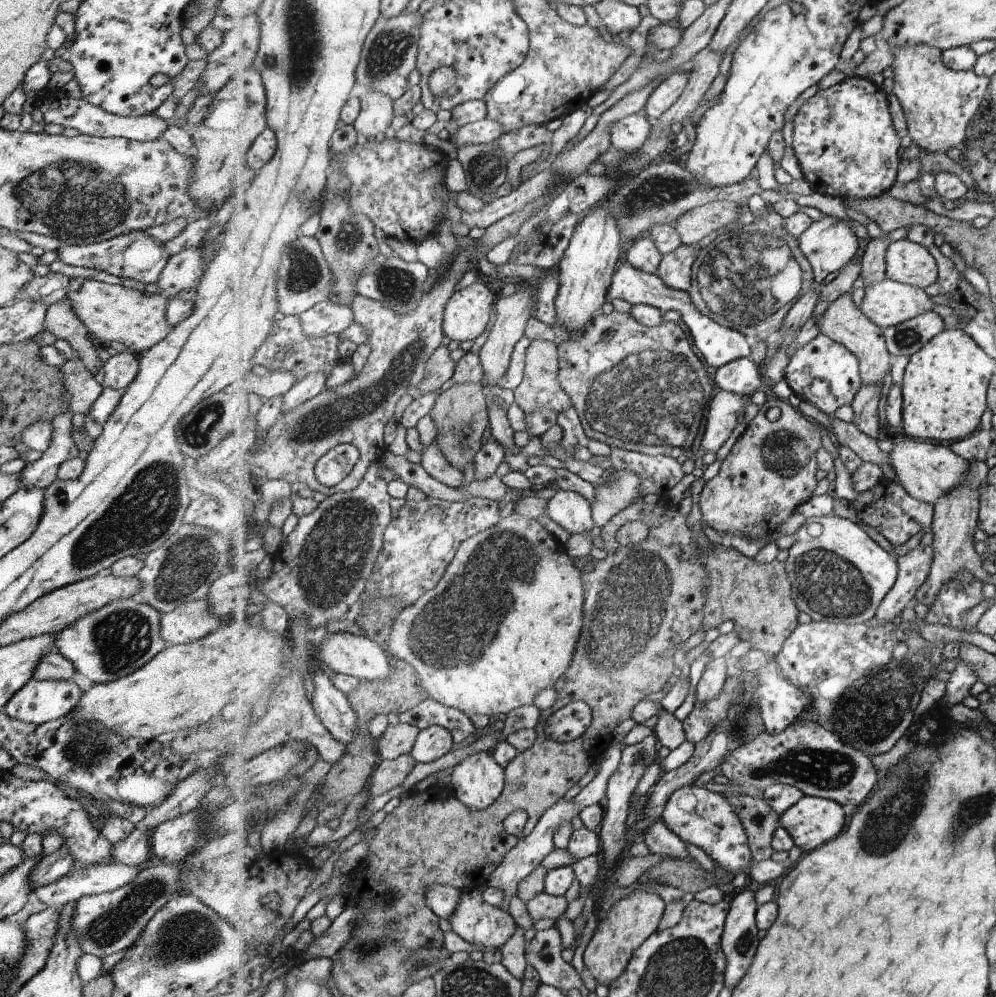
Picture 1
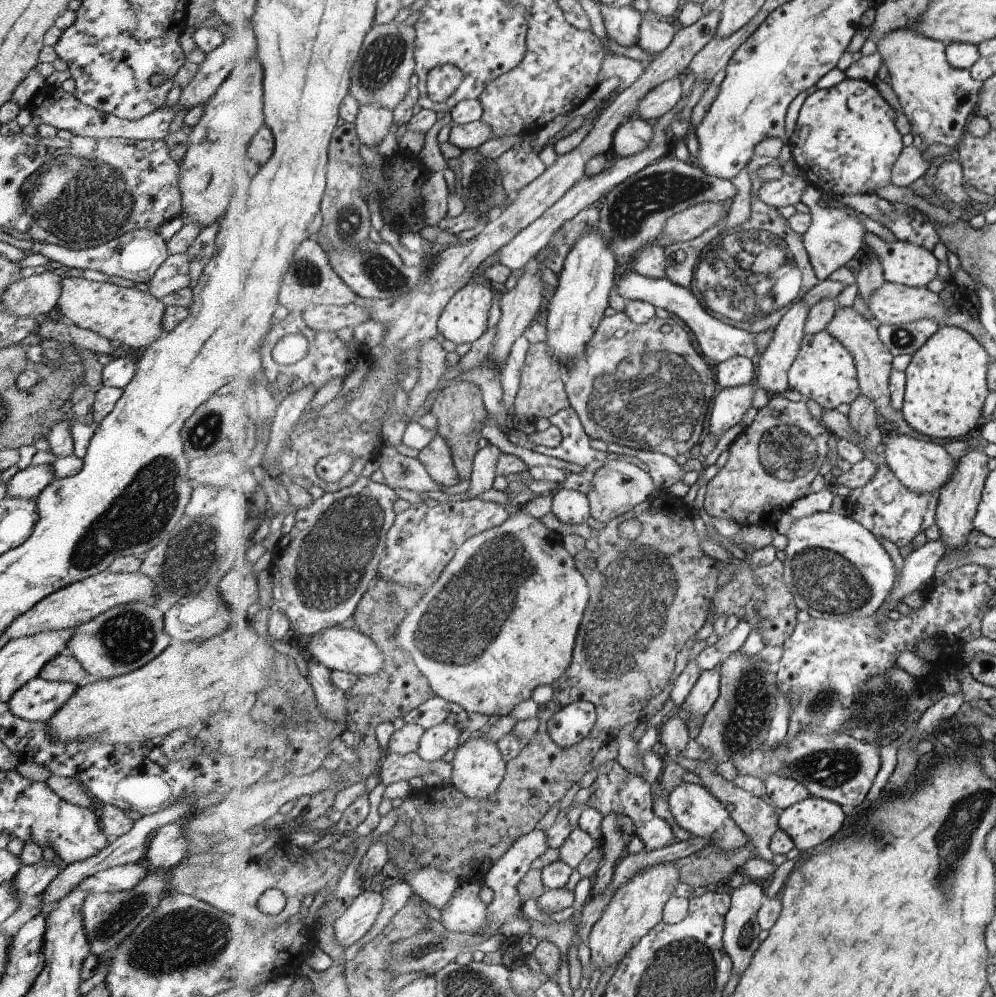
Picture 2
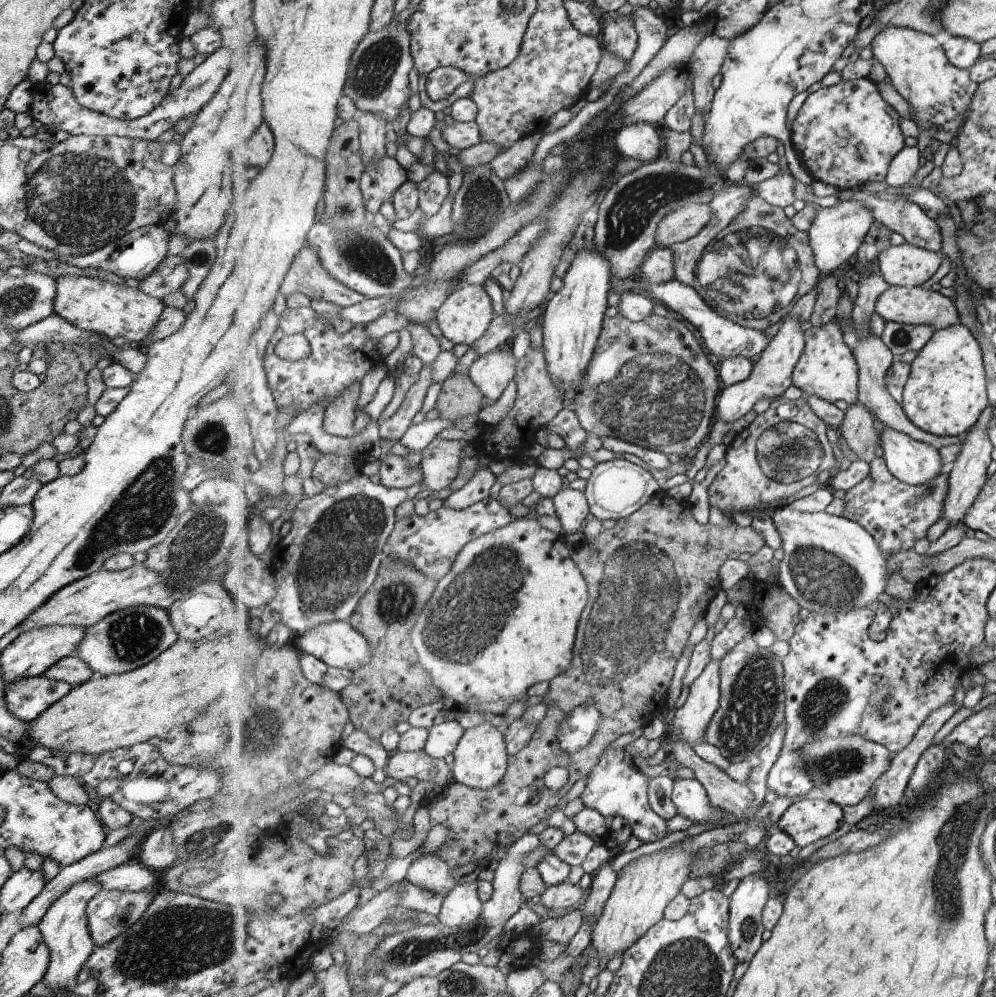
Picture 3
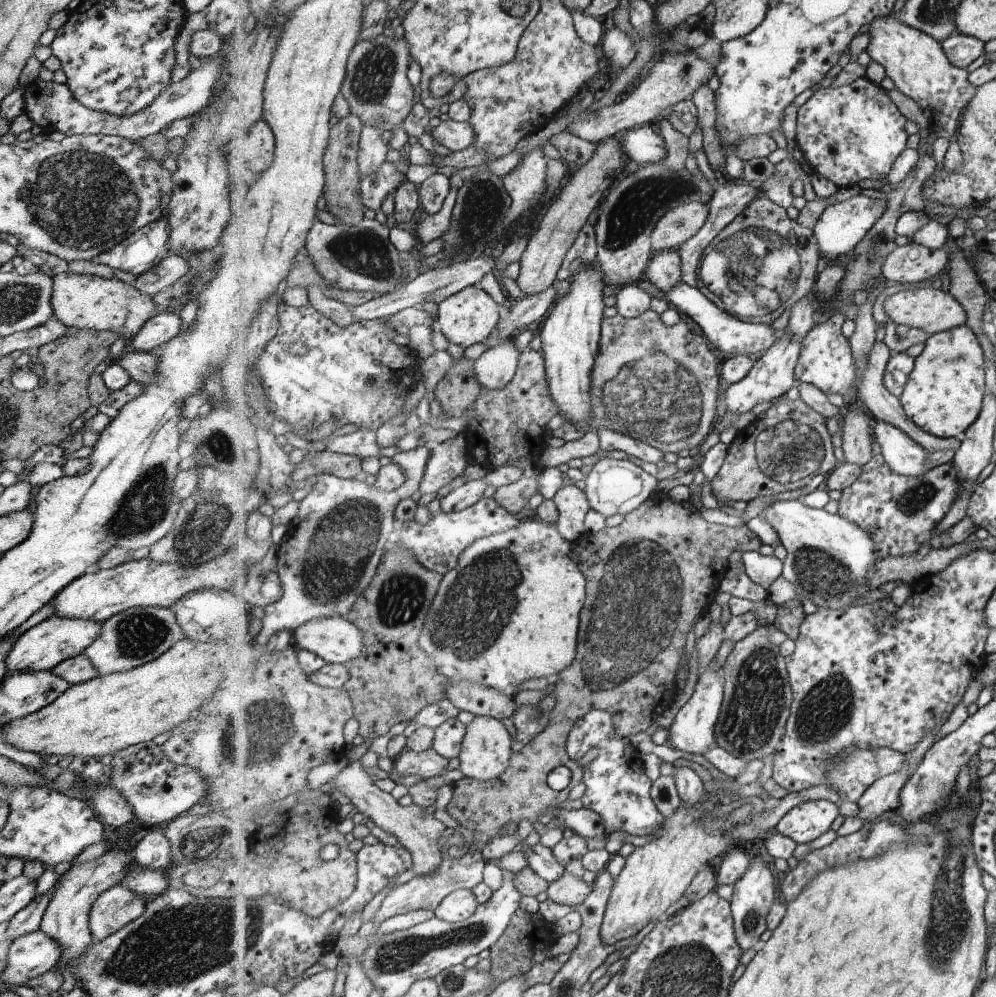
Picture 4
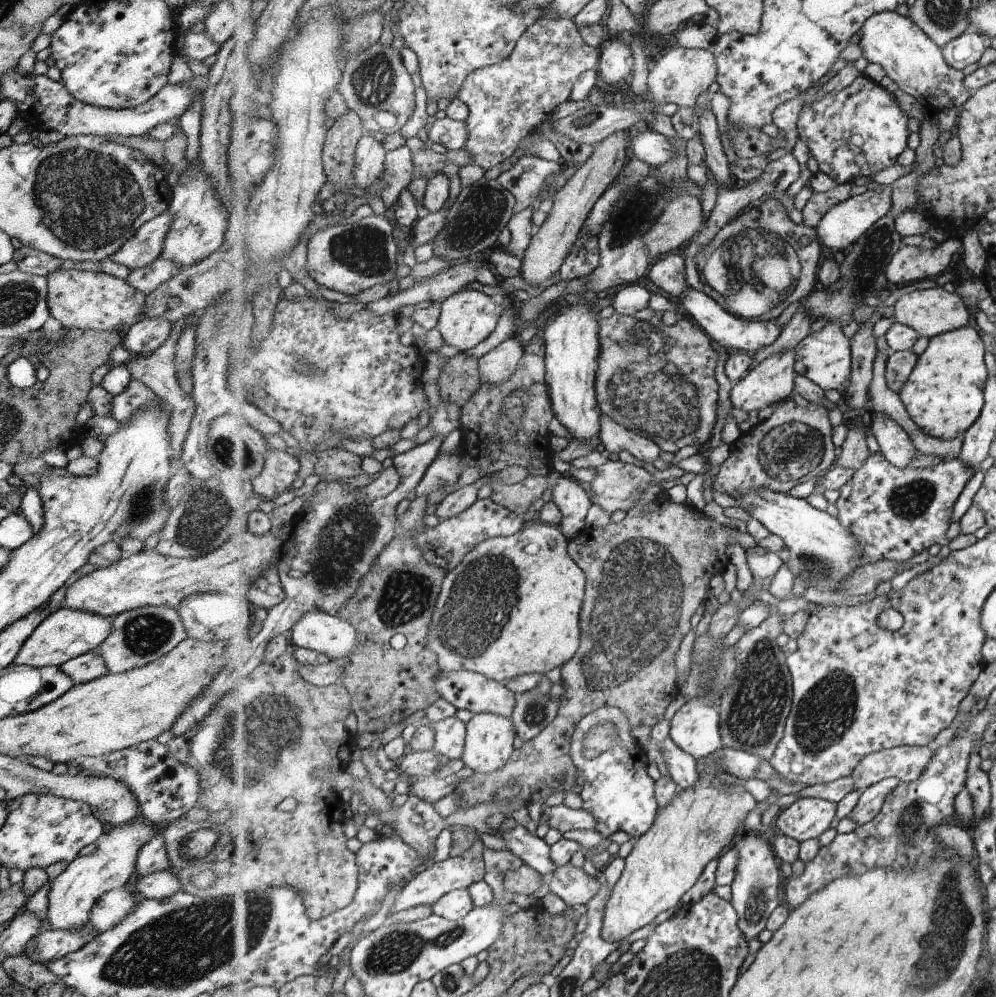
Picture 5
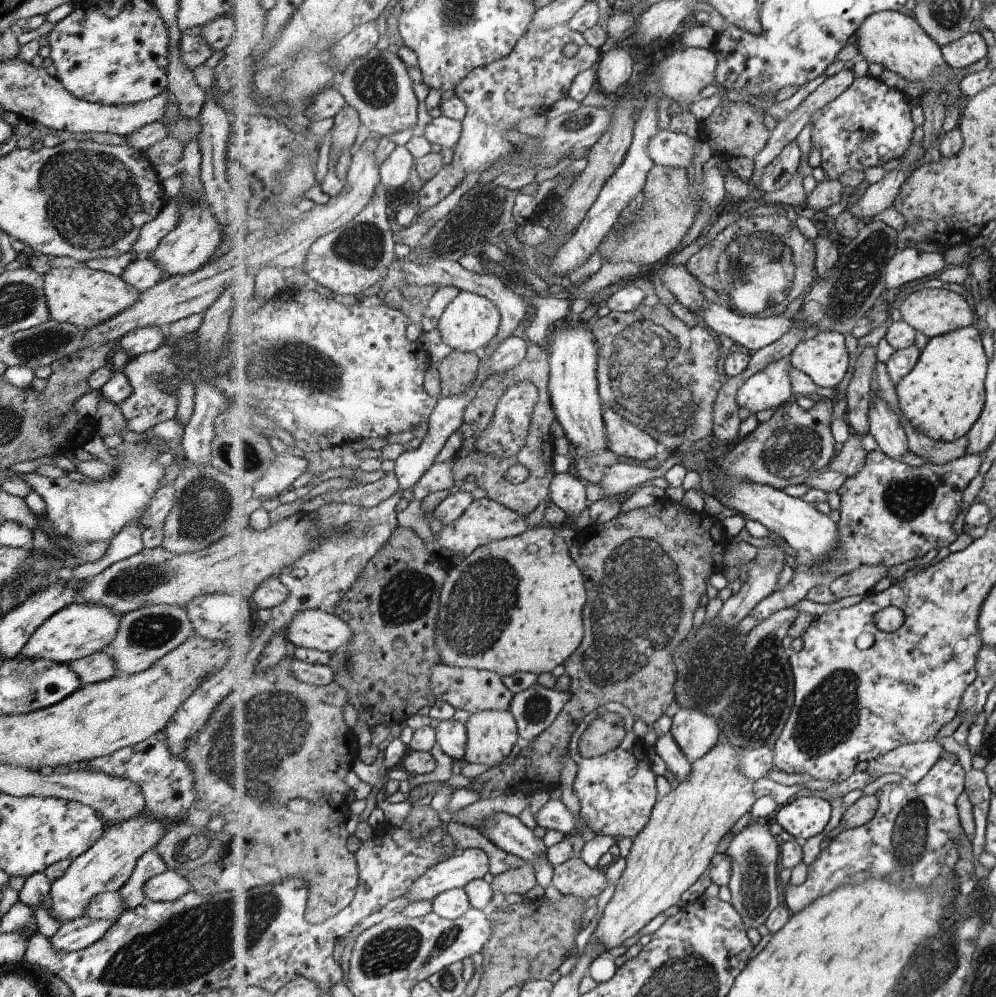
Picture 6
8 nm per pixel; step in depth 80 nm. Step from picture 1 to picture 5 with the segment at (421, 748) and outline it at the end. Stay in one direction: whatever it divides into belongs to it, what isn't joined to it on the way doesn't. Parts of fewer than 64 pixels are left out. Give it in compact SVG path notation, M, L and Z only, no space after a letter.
M452 717L431 726L436 733L435 750L449 759L462 759L468 730L467 723Z

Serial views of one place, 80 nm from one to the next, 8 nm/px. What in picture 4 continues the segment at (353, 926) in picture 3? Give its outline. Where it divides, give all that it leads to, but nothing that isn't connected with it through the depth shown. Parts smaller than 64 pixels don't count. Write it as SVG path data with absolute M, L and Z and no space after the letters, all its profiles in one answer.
M469 851L466 855L459 859L449 860L445 857L443 866L429 876L416 876L409 882L404 882L397 886L393 886L392 890L383 898L381 905L370 918L373 924L381 924L388 918L395 915L404 914L409 911L432 910L433 912L439 907L439 904L445 900L451 892L460 890L461 888L476 888L483 880L483 868L487 866L487 861L483 858L481 852Z

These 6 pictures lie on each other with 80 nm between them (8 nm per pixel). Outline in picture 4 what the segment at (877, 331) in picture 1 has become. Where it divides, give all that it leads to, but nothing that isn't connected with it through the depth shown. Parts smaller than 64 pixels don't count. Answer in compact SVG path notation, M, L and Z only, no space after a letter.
M884 341L875 342L875 346L873 346L871 354L869 354L869 360L867 360L867 370L865 370L863 380L861 380L861 385L858 388L859 400L865 403L868 413L873 415L877 421L887 422L887 424L893 424L893 426L905 430L906 434L911 434L911 438L915 438L915 441L919 442L930 453L945 450L959 450L962 446L962 437L941 438L926 432L922 427L915 424L911 418L908 418L906 408L903 407L900 398L894 396L887 389L884 379L886 378L887 366L890 365L891 356L893 356L893 352Z

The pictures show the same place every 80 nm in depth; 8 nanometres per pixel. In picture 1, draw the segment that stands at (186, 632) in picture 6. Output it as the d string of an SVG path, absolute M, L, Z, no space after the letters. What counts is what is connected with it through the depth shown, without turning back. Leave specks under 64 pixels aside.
M131 598L113 601L102 606L94 613L86 614L85 617L61 629L55 635L53 650L61 654L64 659L70 660L74 669L86 676L91 682L104 683L114 681L135 672L167 645L159 636L160 616L161 613L152 606L139 604Z

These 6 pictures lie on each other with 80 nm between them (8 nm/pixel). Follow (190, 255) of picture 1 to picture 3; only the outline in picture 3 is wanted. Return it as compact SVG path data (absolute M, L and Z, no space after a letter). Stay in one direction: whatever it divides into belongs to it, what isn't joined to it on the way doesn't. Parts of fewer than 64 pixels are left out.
M167 254L151 274L138 282L138 289L143 294L161 300L169 293L179 290L187 277L188 272L180 255Z

